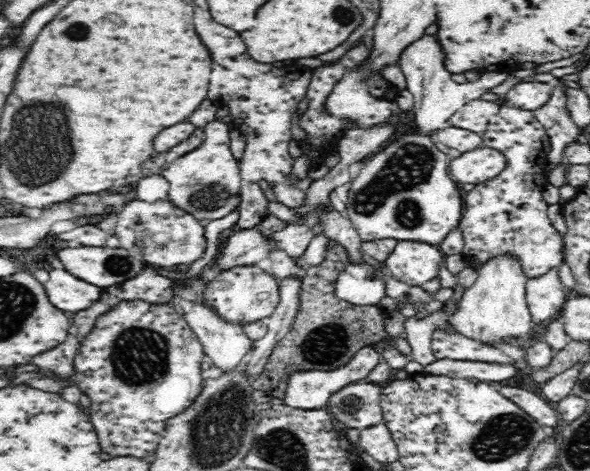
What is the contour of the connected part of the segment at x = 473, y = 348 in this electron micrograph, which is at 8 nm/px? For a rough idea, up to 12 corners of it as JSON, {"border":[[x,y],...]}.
{"border":[[434,330],[436,359],[513,362],[499,348]]}

